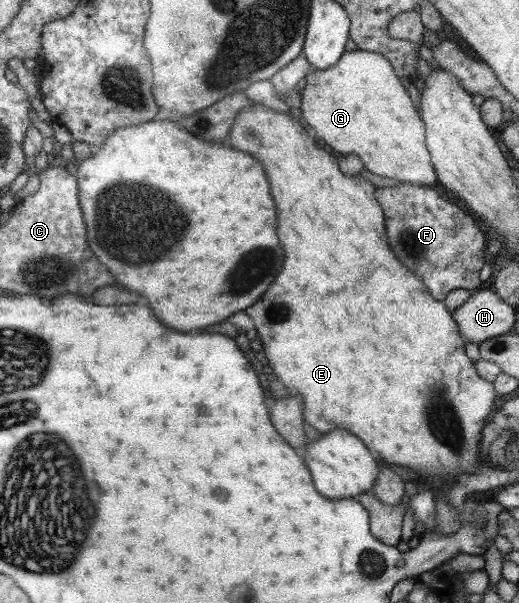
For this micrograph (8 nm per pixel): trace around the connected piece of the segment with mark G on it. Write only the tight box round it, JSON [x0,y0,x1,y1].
[298,50,439,186]

